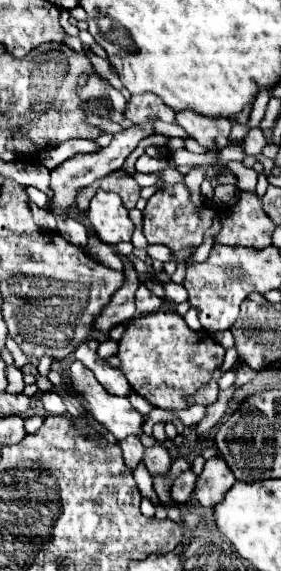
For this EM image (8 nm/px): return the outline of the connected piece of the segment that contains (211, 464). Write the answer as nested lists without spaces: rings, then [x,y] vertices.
[[[222,457],[208,459],[204,465],[204,471],[200,473],[200,479],[196,483],[196,497],[206,507],[212,511],[212,507],[222,499],[222,495],[234,485],[234,473],[226,465]]]

